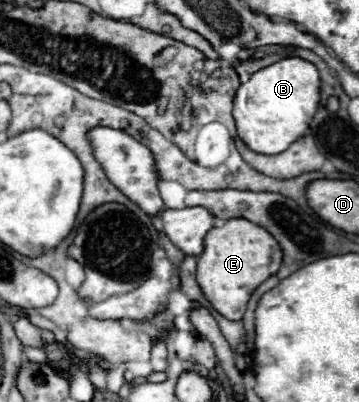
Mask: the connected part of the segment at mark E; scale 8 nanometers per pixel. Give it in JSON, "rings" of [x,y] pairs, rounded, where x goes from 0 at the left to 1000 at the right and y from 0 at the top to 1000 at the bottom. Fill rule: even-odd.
{"rings":[[[641,542],[596,562],[568,592],[568,627],[552,637],[552,706],[574,746],[635,796],[674,796],[702,726],[786,657],[786,622],[763,587],[685,542]]]}

